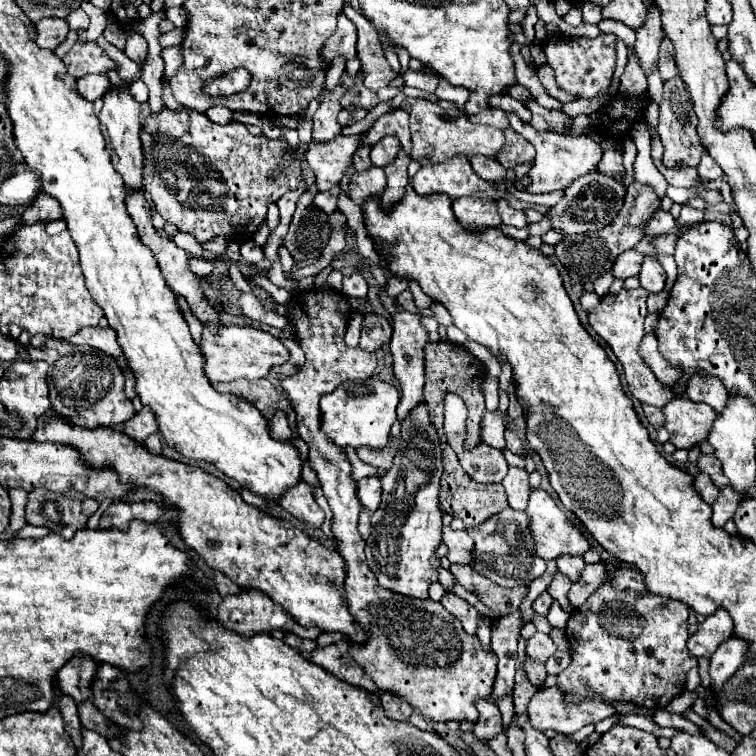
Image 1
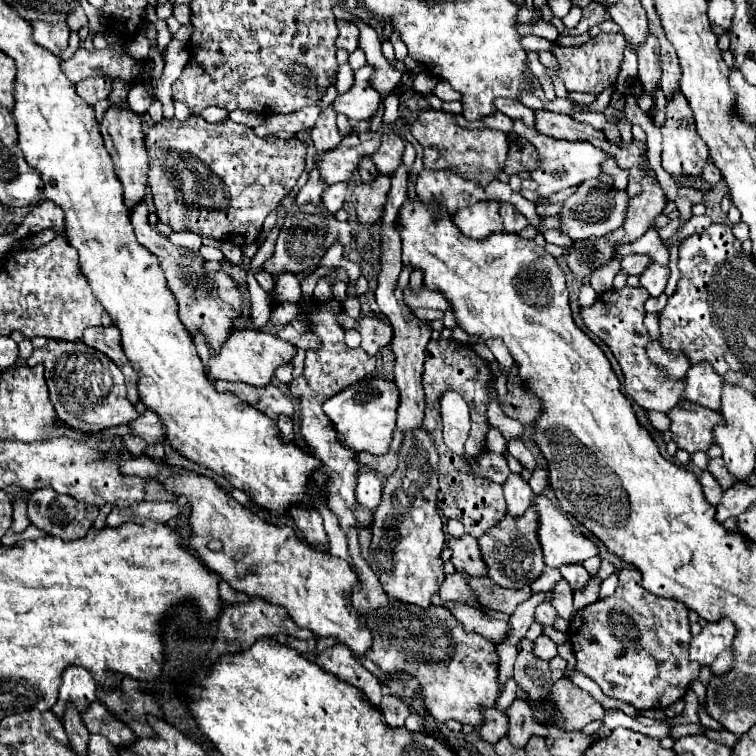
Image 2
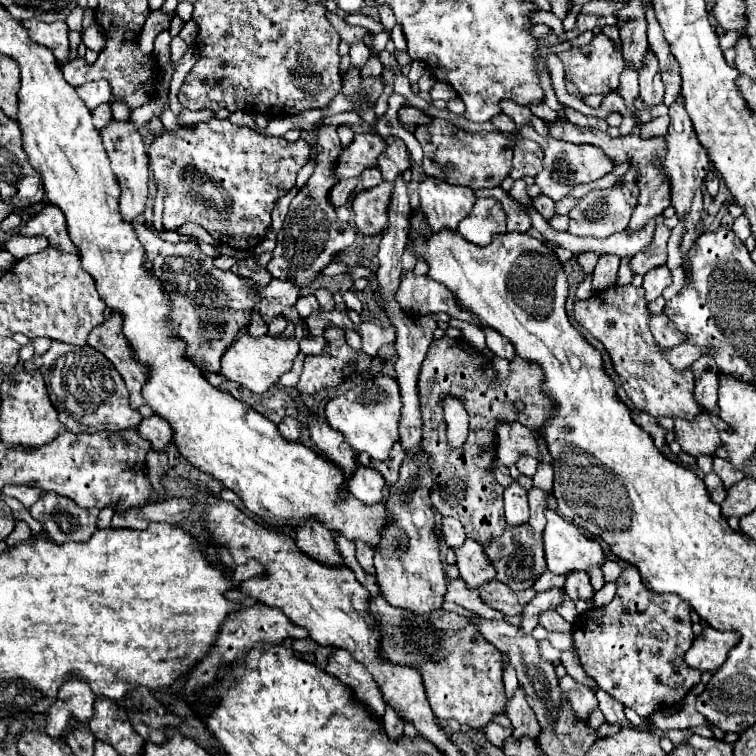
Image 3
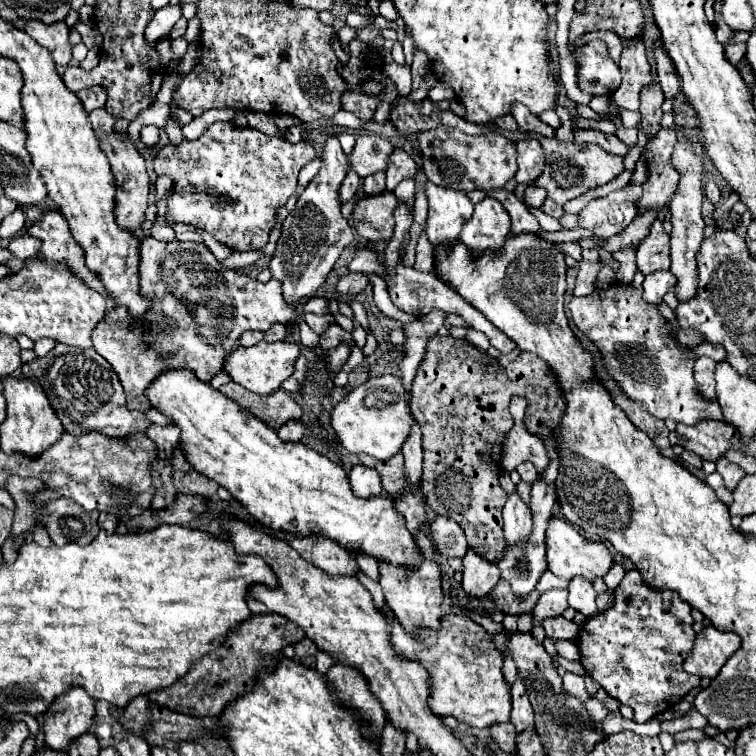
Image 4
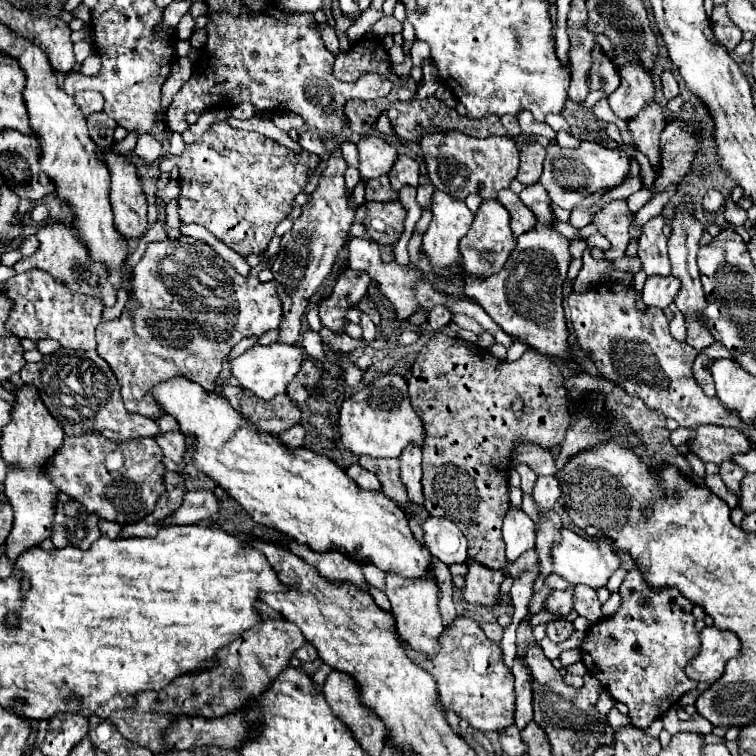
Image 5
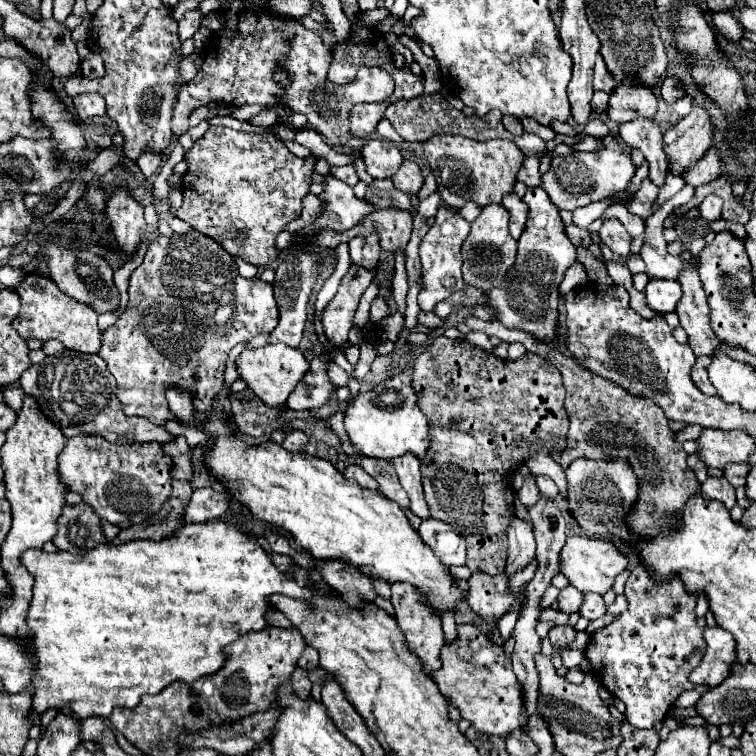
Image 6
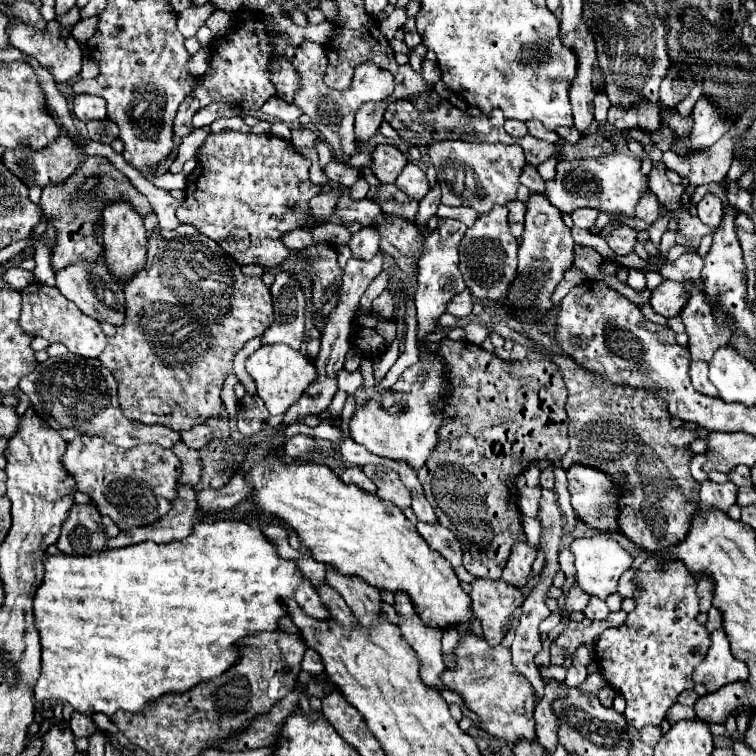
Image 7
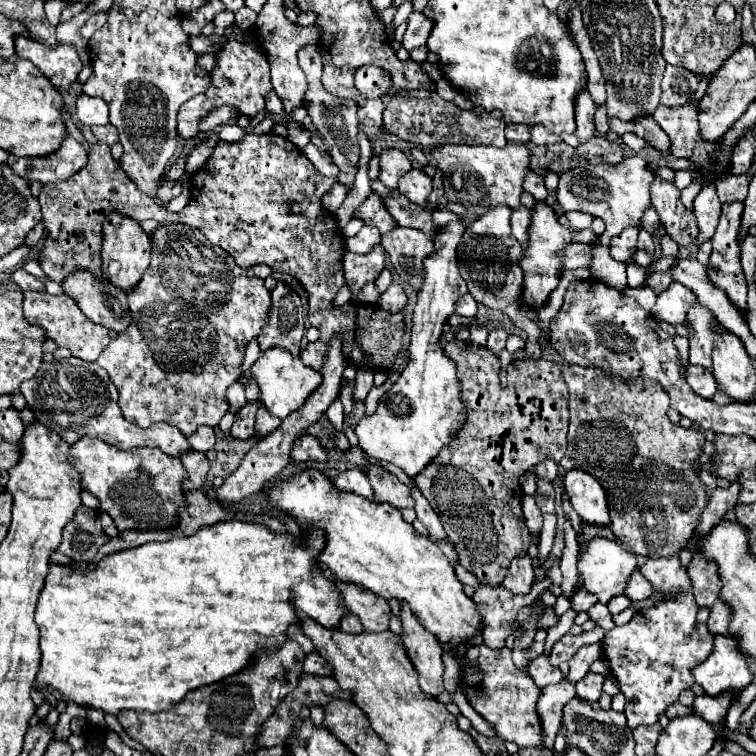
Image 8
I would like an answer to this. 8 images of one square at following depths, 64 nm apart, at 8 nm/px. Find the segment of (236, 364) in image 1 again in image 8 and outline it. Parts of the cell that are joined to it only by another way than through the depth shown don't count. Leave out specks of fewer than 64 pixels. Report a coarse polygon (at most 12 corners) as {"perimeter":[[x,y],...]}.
{"perimeter":[[282,348],[252,366],[272,416],[300,410],[322,374]]}

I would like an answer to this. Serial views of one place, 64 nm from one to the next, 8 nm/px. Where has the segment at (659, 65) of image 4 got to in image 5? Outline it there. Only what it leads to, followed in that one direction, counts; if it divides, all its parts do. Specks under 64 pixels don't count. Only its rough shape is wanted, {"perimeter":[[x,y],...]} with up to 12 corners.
{"perimeter":[[670,72],[662,74],[667,100],[678,96],[678,82]]}

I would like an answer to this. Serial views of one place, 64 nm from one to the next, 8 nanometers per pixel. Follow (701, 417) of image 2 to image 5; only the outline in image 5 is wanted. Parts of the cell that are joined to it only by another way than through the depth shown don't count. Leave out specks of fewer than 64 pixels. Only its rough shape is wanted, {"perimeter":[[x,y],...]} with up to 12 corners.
{"perimeter":[[698,426],[690,452],[722,464],[752,444],[736,428]]}

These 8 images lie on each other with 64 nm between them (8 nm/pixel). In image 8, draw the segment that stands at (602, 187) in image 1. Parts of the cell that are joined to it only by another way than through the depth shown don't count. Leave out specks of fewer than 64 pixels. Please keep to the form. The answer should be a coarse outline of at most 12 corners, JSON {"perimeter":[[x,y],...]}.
{"perimeter":[[626,228],[610,242],[610,256],[628,262],[638,250],[638,228]]}

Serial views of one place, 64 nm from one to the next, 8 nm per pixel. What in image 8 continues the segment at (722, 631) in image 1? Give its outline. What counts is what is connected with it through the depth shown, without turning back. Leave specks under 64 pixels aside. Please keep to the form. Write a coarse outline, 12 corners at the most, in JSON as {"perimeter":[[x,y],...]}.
{"perimeter":[[716,636],[692,670],[708,696],[734,698],[754,680],[736,640]]}

